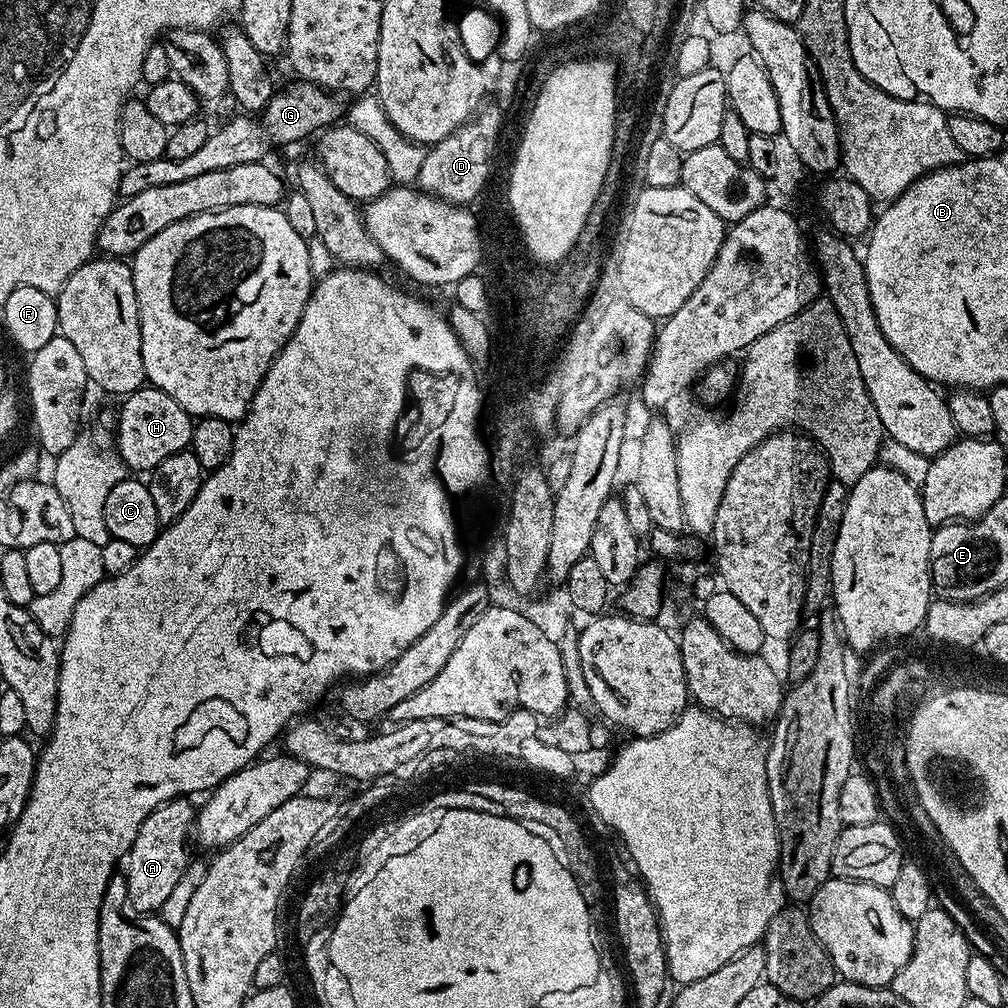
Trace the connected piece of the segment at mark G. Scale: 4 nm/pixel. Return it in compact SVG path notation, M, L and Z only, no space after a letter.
M295 79L286 88L273 91L270 102L260 115L237 114L220 129L209 131L206 143L193 156L178 160L132 162L120 177L120 196L127 198L151 190L154 186L170 186L174 182L186 182L186 178L198 178L198 174L210 174L210 170L226 170L230 166L242 166L246 162L261 163L272 149L288 146L306 136L337 125L346 114L346 104L339 95L329 92L308 80Z

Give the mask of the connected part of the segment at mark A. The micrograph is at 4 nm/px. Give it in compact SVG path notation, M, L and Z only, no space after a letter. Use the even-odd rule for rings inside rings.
M188 798L168 800L165 804L159 804L146 818L146 822L142 822L138 838L134 838L122 864L126 894L130 896L130 906L134 906L134 910L159 913L162 902L166 902L166 897L184 877L190 863L188 838L190 842L190 829L197 816L197 809L194 806L192 808L192 802Z

